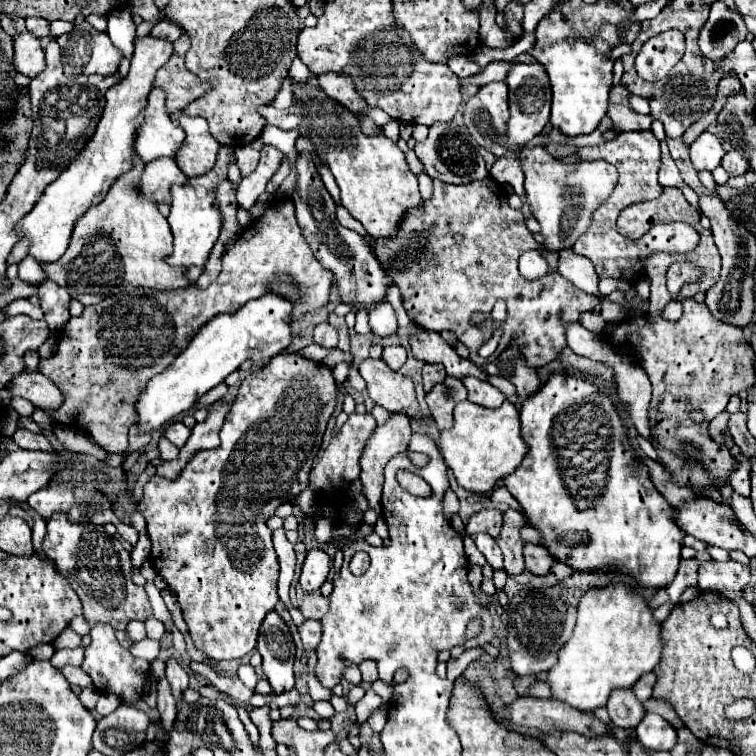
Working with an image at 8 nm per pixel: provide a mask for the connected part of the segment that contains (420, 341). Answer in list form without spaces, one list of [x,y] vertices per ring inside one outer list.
[[[420,328],[416,334],[410,336],[410,348],[416,360],[422,360],[426,364],[442,364],[448,372],[448,376],[464,378],[464,376],[476,376],[480,380],[486,380],[488,374],[472,364],[470,360],[464,360],[456,354],[456,350],[444,342],[444,338],[438,332],[430,332]]]

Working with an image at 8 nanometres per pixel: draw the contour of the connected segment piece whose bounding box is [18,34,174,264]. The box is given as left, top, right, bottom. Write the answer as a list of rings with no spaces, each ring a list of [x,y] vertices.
[[[150,34],[134,40],[134,56],[132,56],[130,72],[128,72],[128,76],[120,84],[116,84],[114,88],[110,88],[106,92],[106,106],[104,106],[102,118],[100,118],[100,122],[98,122],[90,142],[86,142],[86,150],[82,150],[82,154],[76,154],[70,160],[72,164],[66,166],[66,170],[42,192],[42,198],[38,198],[34,208],[18,222],[18,230],[24,232],[24,238],[28,238],[32,242],[30,256],[34,256],[40,264],[54,262],[54,260],[58,260],[66,252],[74,222],[90,206],[96,206],[98,202],[104,200],[104,196],[108,194],[108,188],[114,184],[114,178],[118,178],[118,174],[126,174],[126,170],[130,170],[130,162],[134,162],[134,140],[136,140],[138,126],[142,124],[142,110],[146,108],[146,98],[148,98],[150,90],[152,90],[152,82],[154,82],[154,76],[156,76],[158,68],[166,64],[166,60],[170,58],[172,50],[174,48],[172,48],[170,40],[156,38],[156,36],[150,36]]]

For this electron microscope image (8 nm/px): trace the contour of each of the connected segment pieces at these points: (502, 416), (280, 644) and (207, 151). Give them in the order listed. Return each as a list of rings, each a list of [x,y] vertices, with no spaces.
[[[470,400],[458,402],[454,408],[454,428],[440,434],[440,450],[446,464],[452,468],[460,486],[470,492],[490,492],[504,476],[512,474],[528,452],[524,438],[520,438],[518,410],[504,400],[500,408],[482,408]]]
[[[272,610],[266,614],[258,644],[256,644],[260,656],[262,656],[262,670],[266,678],[270,680],[276,694],[282,694],[294,686],[294,640],[286,626],[286,622]]]
[[[182,110],[172,118],[186,132],[186,138],[176,154],[176,164],[188,178],[204,176],[212,170],[216,154],[220,150],[220,144],[212,138],[208,130],[208,122],[204,118],[192,118]]]

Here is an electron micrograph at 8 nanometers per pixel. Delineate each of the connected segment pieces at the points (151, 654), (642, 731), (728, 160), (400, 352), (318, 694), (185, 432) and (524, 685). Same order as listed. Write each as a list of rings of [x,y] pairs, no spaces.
[[[144,638],[144,640],[136,642],[136,644],[132,644],[128,650],[130,650],[130,654],[134,658],[144,658],[144,660],[152,662],[158,656],[158,652],[160,652],[160,642],[150,640],[150,638]]]
[[[646,714],[636,726],[636,738],[650,750],[672,750],[676,744],[676,730],[658,714]]]
[[[730,150],[722,158],[722,166],[730,176],[740,176],[748,170],[748,160],[744,158],[742,150]]]
[[[386,346],[384,352],[382,352],[382,360],[392,370],[400,370],[402,364],[406,362],[406,348],[404,346]]]
[[[316,662],[308,664],[308,688],[310,688],[310,696],[312,696],[312,700],[326,700],[326,702],[330,702],[332,692],[328,688],[324,688],[320,682],[316,682],[316,678],[314,678],[314,664]]]
[[[174,422],[164,430],[164,436],[178,448],[182,448],[190,436],[190,428],[186,428],[182,422]]]
[[[516,676],[514,678],[514,688],[516,688],[518,696],[528,696],[528,690],[534,682],[538,682],[536,676]]]

